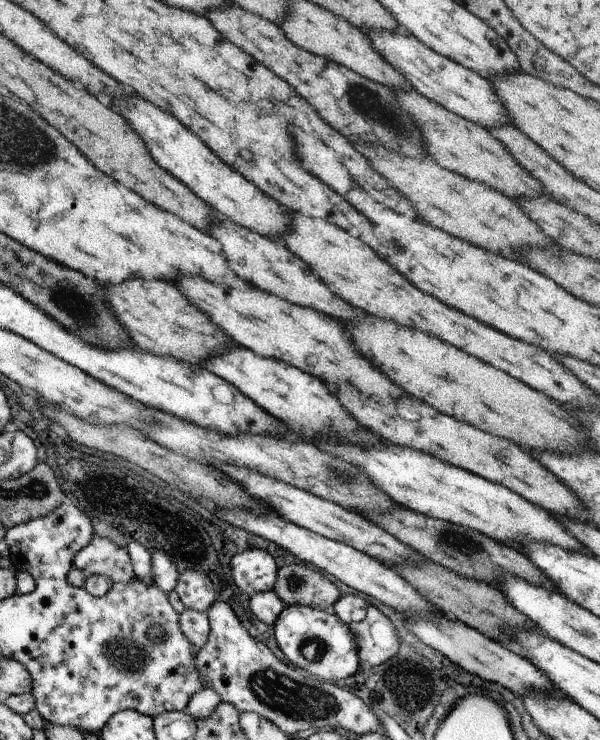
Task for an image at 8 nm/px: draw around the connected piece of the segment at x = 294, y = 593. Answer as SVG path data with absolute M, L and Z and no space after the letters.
M293 562L278 569L278 580L273 590L286 607L297 604L330 611L341 597L332 580L302 562Z

